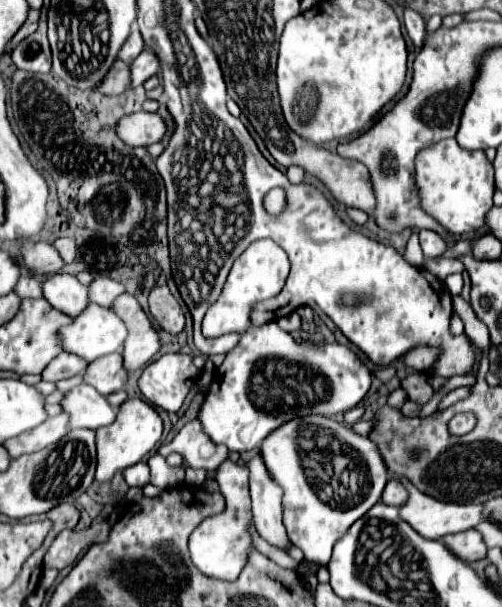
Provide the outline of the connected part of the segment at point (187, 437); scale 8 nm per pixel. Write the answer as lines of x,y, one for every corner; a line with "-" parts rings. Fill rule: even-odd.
199,422
185,424
179,434
169,444
161,444
157,452
179,452
183,460
191,468
205,468
205,470
217,470
221,462
227,460
227,448
213,444
203,432

